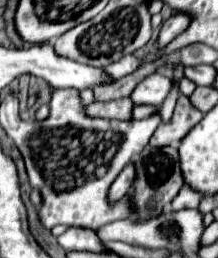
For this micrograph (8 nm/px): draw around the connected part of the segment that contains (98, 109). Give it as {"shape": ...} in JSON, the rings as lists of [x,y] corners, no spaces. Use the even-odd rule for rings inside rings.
{"shape":[[[119,98],[111,102],[93,102],[85,106],[85,114],[89,118],[115,118],[115,120],[131,120],[133,102],[129,98]]]}

